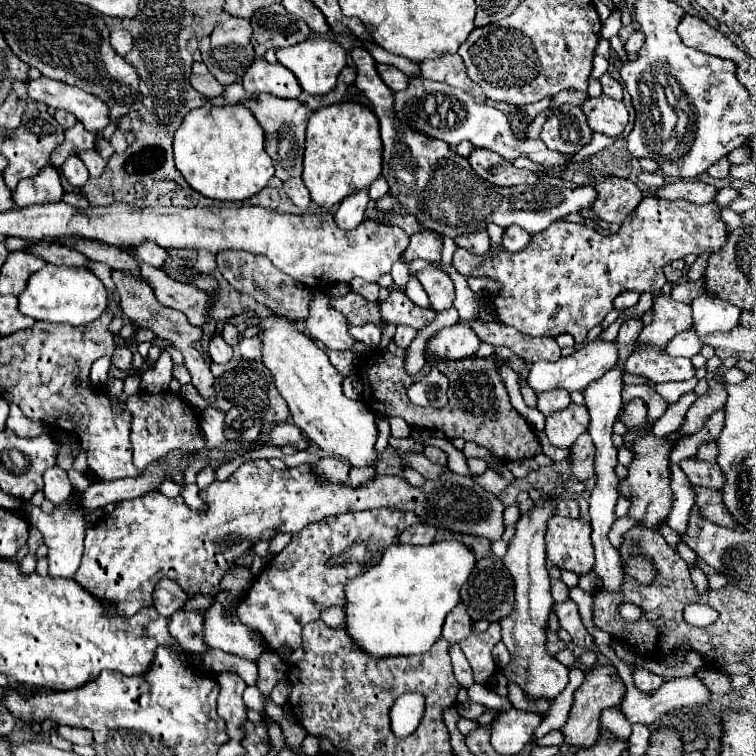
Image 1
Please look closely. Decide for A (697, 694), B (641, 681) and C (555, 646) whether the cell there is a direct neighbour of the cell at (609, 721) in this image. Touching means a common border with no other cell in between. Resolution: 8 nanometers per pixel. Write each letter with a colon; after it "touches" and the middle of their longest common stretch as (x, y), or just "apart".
A: touches (625, 716)
B: apart
C: apart

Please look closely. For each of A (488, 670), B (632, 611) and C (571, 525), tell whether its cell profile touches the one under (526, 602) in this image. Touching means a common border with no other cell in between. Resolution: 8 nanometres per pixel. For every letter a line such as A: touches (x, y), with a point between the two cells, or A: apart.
A: touches (500, 631)
B: apart
C: touches (545, 536)

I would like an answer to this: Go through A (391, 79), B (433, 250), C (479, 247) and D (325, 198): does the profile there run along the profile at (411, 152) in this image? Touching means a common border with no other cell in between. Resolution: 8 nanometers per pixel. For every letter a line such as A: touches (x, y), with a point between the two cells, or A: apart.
A: touches (383, 80)
B: touches (433, 231)
C: touches (469, 232)
D: touches (380, 139)

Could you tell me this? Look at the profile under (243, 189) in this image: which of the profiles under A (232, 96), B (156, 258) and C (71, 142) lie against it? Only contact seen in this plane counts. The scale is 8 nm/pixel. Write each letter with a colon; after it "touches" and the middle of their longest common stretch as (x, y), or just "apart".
A: touches (233, 104)
B: apart
C: apart

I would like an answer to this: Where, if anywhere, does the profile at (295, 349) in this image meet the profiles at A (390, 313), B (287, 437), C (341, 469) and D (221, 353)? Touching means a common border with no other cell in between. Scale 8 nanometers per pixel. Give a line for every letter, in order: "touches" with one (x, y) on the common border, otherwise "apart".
A: apart
B: touches (300, 430)
C: touches (339, 457)
D: apart

